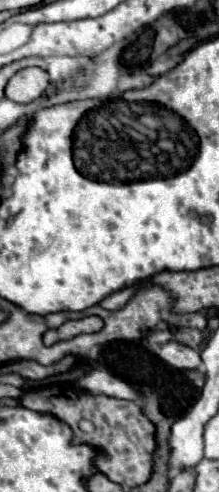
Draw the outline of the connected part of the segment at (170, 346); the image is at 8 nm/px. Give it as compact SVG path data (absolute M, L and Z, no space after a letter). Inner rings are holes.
M168 341L161 346L158 357L167 365L178 370L187 371L198 369L202 365L200 353L196 349L184 347L176 341Z

